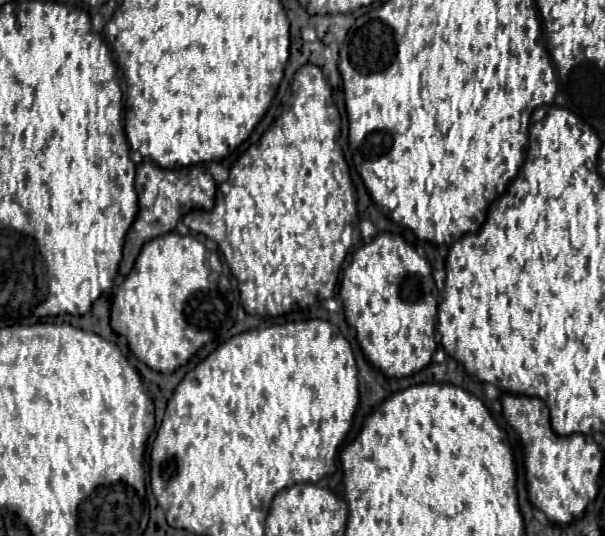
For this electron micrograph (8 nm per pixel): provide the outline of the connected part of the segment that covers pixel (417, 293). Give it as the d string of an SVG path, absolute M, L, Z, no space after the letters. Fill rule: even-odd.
M378 233L370 243L360 245L352 253L352 261L342 275L340 299L344 303L346 321L348 325L354 323L358 343L374 367L380 367L390 377L408 377L430 363L432 353L436 351L438 289L434 285L430 263L420 257L400 235Z

